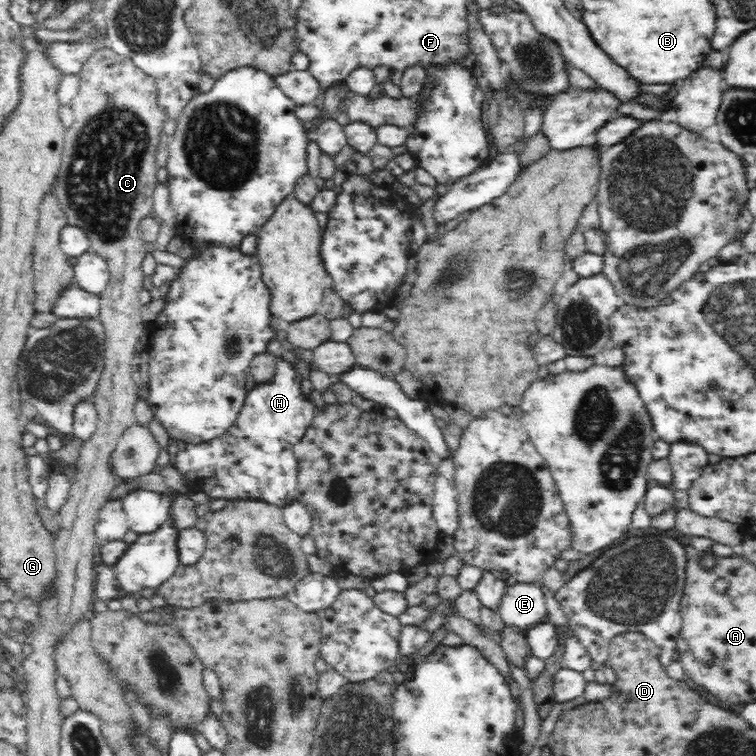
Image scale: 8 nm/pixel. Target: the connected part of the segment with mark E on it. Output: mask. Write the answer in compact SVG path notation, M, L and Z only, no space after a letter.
M518 581L506 587L499 608L503 624L525 630L547 619L545 591L537 583Z

